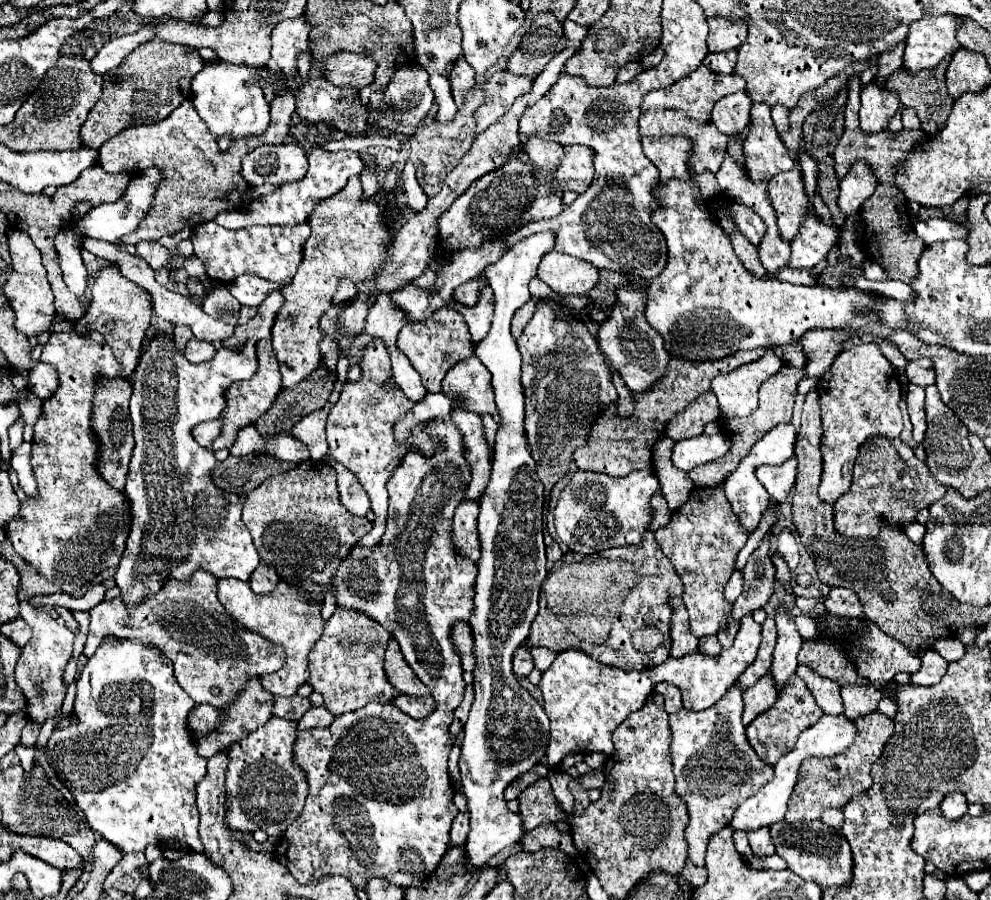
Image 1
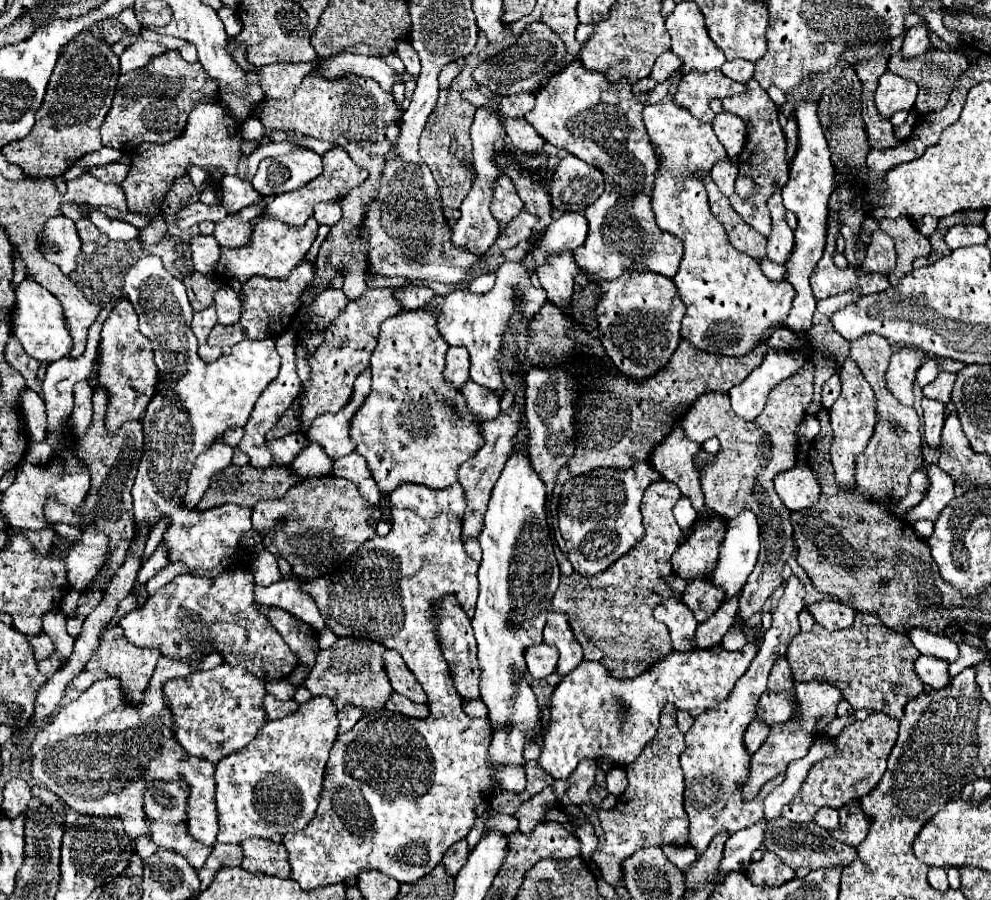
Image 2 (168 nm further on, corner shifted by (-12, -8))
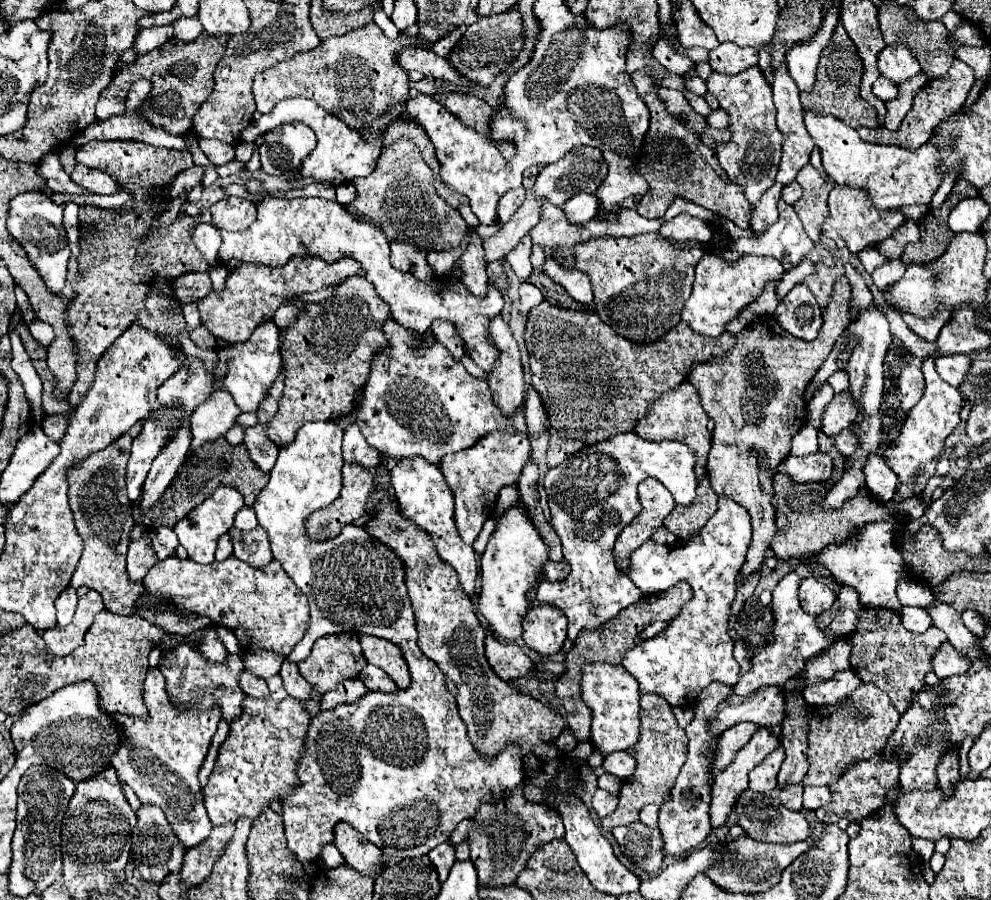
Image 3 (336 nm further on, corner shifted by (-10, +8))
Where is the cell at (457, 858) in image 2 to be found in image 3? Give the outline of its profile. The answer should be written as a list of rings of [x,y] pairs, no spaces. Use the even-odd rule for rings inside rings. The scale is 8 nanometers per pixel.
[[[451,840],[439,844],[437,848],[433,848],[429,854],[431,862],[435,864],[437,868],[437,874],[439,874],[439,882],[443,882],[451,870],[451,864],[455,862],[455,846],[451,844]]]

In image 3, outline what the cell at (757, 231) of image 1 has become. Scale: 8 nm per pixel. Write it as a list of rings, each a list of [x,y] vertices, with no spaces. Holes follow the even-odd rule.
[[[751,66],[745,72],[735,76],[727,76],[721,72],[713,72],[707,80],[709,92],[719,100],[719,106],[725,108],[731,116],[731,144],[721,144],[717,148],[717,158],[727,176],[743,188],[749,204],[757,204],[759,198],[775,184],[775,174],[781,158],[781,142],[783,134],[775,124],[775,104],[771,86],[767,84],[759,66]]]

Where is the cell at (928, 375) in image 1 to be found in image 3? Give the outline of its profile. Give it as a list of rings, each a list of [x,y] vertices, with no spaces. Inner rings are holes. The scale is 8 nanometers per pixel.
[[[953,354],[953,356],[937,356],[935,358],[935,370],[937,374],[951,386],[959,386],[965,372],[967,364],[971,364],[971,358],[965,354]]]

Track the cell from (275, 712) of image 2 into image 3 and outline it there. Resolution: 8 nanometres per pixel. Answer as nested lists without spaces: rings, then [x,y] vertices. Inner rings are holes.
[[[243,672],[243,676],[239,678],[239,686],[243,686],[243,692],[247,696],[263,698],[263,700],[269,698],[269,688],[267,688],[265,680],[255,676],[255,674],[251,674],[251,672]]]

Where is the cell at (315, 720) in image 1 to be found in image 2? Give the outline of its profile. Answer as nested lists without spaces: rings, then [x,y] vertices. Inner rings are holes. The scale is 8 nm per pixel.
[[[353,706],[341,708],[339,714],[337,714],[337,718],[339,718],[339,734],[349,732],[349,730],[359,722],[359,718],[361,718],[363,714],[365,714],[363,708],[353,708]]]

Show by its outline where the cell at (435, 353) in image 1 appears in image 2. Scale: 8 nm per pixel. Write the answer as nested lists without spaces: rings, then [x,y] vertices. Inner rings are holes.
[[[450,346],[447,351],[445,372],[455,372],[451,384],[455,388],[461,388],[469,380],[469,352],[463,347]]]

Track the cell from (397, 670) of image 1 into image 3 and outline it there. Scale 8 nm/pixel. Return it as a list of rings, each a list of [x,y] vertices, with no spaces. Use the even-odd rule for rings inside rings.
[[[363,634],[361,648],[363,648],[367,662],[385,670],[395,680],[395,684],[399,684],[399,688],[405,690],[407,686],[411,686],[411,674],[409,674],[407,662],[401,656],[401,650],[393,642],[385,638]]]

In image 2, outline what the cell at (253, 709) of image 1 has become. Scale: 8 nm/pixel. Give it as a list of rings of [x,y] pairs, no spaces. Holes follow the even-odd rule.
[[[219,664],[207,672],[193,672],[185,678],[171,678],[163,686],[165,706],[173,716],[173,738],[181,748],[197,758],[217,764],[223,756],[245,748],[265,724],[261,700],[265,684],[245,668]]]

